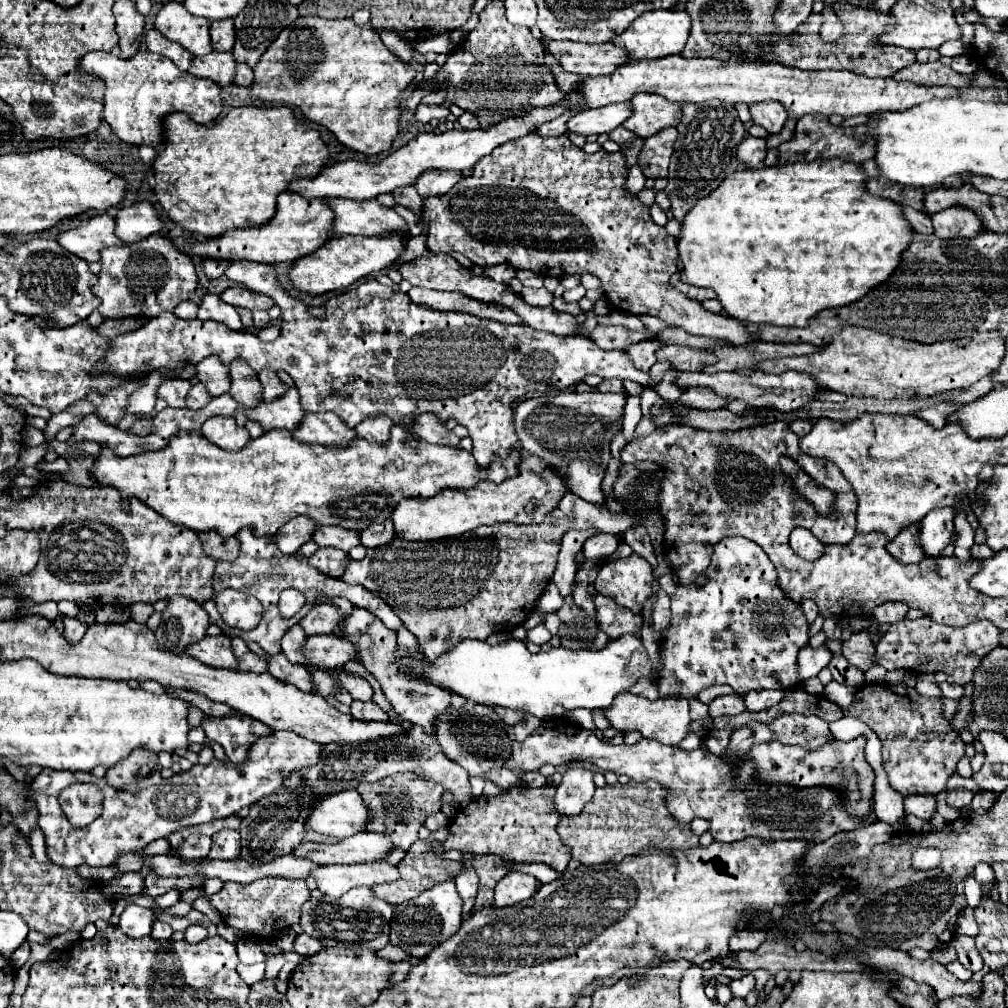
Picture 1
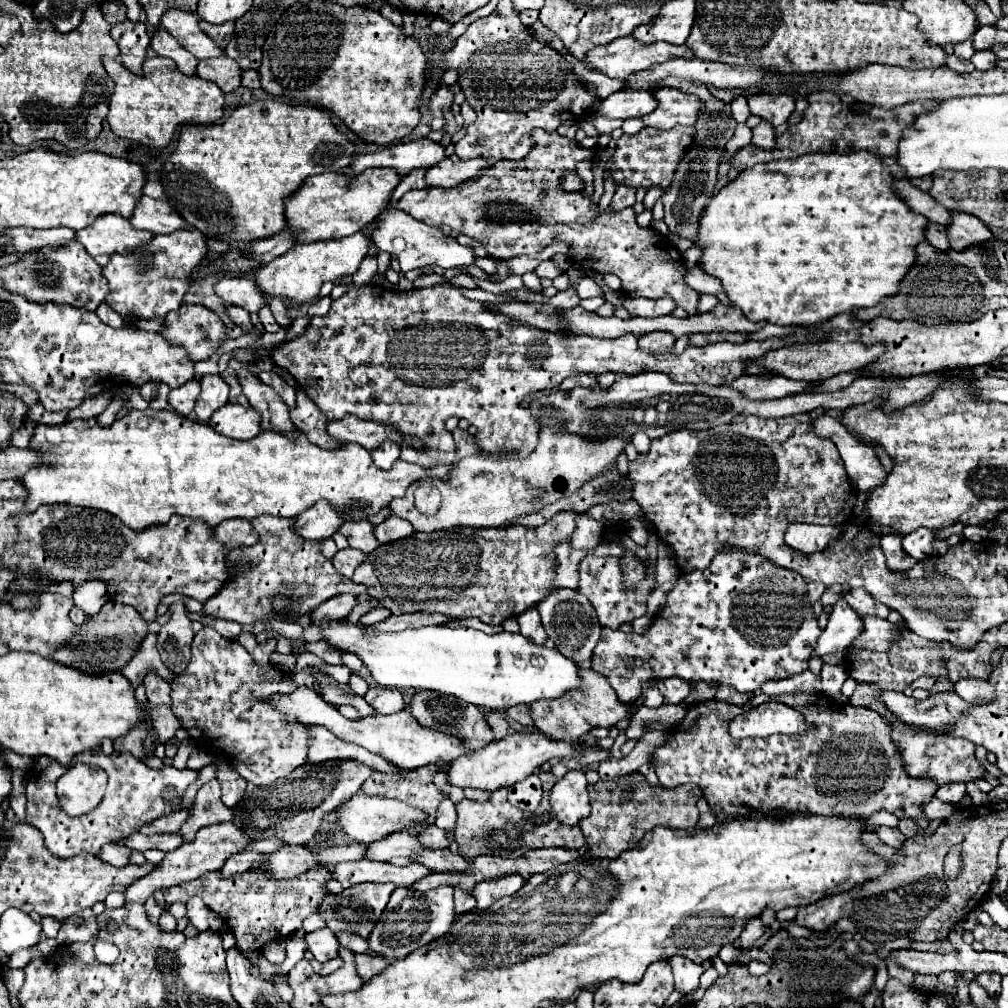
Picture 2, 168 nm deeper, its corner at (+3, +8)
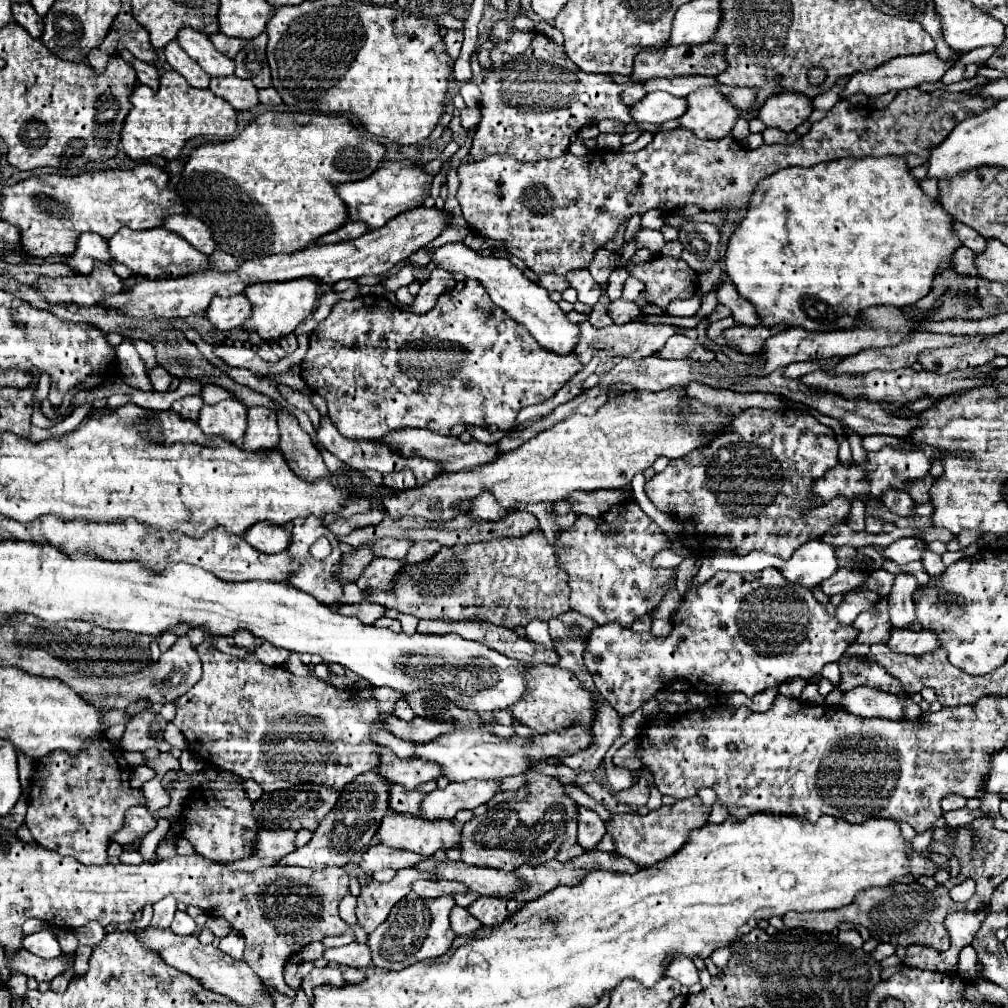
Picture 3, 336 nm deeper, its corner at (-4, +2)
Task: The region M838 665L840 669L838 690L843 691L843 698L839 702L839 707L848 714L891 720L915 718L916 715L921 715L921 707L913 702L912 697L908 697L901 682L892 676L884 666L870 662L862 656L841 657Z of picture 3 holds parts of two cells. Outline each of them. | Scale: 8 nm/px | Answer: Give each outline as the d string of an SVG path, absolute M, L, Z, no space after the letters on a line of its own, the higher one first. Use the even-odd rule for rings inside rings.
M847 656L838 662L840 681L838 690L849 691L856 687L869 687L895 697L908 698L903 686L884 666L870 662L862 656Z
M856 687L843 691L840 709L848 714L862 717L881 717L891 720L915 718L921 715L921 707L912 697L900 698L869 687Z

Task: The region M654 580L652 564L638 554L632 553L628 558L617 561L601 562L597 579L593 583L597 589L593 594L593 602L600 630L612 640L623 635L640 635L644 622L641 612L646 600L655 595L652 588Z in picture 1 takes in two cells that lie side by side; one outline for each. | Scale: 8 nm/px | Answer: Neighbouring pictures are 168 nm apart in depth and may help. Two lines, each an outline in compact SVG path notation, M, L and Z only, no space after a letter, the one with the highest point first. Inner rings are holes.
M632 553L628 558L601 562L594 588L611 597L616 604L640 614L646 600L655 595L653 591L654 568L645 558Z
M599 591L593 594L593 602L598 627L612 640L623 635L640 635L644 622L641 613L635 614L627 608L623 608L623 606L616 604L611 597L604 596Z

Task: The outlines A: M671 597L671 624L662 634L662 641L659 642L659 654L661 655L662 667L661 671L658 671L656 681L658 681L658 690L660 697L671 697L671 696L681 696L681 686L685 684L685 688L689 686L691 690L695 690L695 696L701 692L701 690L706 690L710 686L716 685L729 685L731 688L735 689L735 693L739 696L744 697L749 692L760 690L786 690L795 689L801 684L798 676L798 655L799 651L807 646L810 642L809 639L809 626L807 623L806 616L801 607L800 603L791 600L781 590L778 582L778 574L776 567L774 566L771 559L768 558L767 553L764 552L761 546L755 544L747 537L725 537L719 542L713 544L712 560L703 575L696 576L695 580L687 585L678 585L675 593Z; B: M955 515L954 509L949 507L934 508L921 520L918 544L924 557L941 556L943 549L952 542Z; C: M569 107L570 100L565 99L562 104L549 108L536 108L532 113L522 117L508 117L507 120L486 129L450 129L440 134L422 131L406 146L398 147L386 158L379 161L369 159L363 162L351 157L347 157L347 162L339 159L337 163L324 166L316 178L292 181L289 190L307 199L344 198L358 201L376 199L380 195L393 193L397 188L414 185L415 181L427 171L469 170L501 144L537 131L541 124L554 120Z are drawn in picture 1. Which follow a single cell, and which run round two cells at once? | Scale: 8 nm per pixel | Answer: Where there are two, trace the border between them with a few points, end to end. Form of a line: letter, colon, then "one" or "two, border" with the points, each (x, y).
A: one
B: one
C: one

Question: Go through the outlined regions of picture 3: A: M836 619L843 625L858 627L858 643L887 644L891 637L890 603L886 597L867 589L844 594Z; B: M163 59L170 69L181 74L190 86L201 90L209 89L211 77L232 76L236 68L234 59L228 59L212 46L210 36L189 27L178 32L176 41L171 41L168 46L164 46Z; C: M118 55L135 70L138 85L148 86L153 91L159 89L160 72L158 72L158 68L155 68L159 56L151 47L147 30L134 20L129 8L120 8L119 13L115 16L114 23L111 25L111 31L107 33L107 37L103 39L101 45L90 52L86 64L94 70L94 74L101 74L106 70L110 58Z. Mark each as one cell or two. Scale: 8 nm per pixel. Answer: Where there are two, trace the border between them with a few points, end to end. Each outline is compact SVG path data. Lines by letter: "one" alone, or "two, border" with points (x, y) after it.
A: two, border (880, 597), (869, 610), (862, 611), (852, 621), (852, 625)
B: two, border (176, 40), (178, 45), (210, 77)
C: two, border (120, 55), (126, 49), (138, 59), (154, 65)

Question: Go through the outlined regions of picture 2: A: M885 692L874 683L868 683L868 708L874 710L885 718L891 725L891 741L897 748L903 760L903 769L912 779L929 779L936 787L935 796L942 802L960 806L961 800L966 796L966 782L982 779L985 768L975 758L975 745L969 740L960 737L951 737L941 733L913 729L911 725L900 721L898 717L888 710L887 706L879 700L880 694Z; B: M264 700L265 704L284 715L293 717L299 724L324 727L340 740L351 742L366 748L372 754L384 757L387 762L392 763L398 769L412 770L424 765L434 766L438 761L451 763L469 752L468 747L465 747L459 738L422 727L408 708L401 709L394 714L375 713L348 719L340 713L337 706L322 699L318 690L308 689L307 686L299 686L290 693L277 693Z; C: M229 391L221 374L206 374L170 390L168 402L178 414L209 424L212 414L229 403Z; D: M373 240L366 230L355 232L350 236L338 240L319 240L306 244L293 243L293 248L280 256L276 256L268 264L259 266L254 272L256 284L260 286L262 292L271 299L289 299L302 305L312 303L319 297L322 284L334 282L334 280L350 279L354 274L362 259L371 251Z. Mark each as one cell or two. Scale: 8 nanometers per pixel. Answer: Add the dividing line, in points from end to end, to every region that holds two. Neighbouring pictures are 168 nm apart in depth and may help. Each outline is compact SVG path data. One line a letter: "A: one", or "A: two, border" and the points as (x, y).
A: two, border (964, 783), (962, 781), (949, 781), (936, 788)
B: one
C: two, border (199, 379), (200, 391), (192, 410), (193, 415)
D: one

